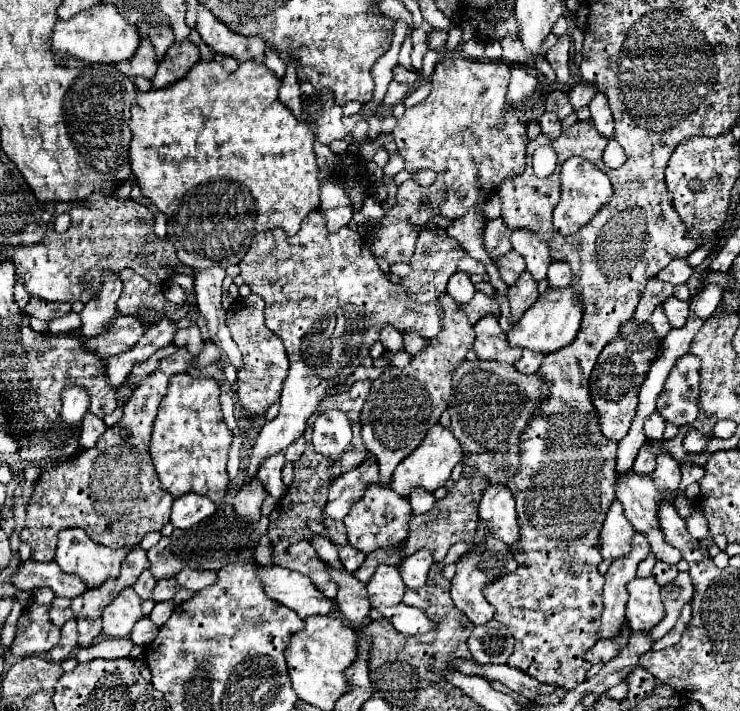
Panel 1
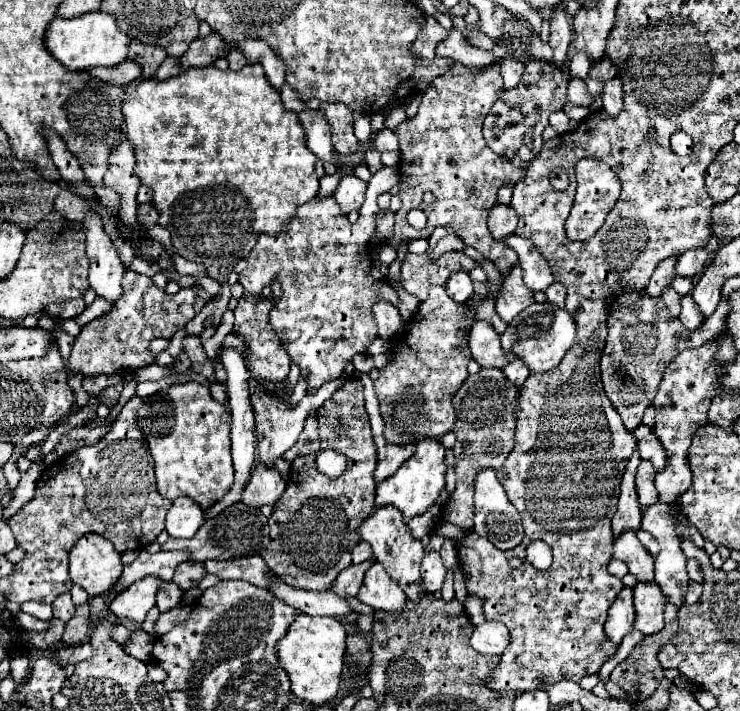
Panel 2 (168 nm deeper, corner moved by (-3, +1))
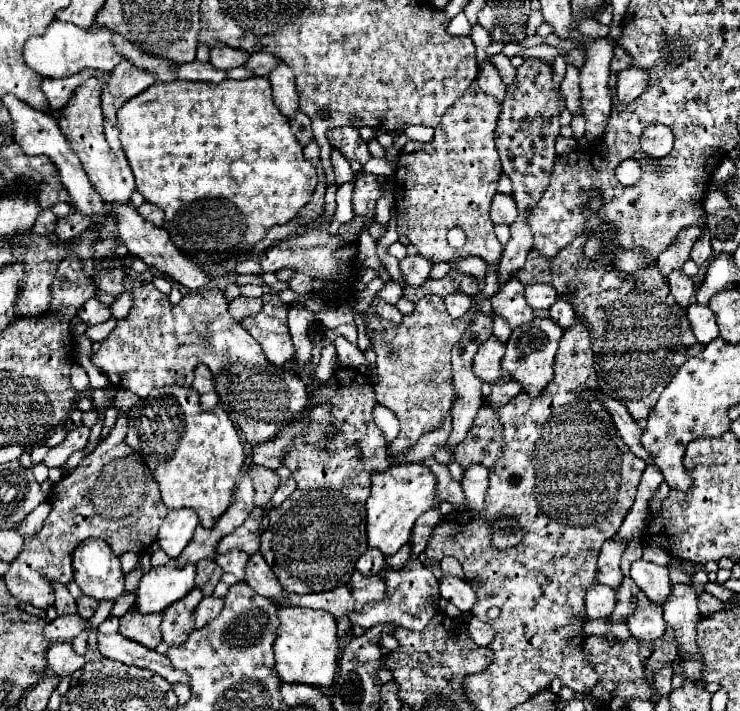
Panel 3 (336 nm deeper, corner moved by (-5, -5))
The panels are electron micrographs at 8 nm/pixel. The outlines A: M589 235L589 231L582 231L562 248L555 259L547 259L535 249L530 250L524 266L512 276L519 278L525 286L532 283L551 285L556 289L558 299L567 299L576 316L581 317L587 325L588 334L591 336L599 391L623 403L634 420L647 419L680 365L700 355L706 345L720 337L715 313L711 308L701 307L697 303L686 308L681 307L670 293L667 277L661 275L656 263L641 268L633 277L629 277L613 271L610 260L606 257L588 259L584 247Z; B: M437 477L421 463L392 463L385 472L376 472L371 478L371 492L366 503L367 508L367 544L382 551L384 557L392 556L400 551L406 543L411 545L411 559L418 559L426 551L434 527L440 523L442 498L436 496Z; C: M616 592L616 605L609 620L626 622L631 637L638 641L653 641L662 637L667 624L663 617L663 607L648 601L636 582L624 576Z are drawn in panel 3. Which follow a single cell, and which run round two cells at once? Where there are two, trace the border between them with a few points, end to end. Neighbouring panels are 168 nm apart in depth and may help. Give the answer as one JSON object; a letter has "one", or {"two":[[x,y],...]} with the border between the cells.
{"A":{"two":[[686,308],[687,320],[693,335],[704,346]]},"B":{"two":[[436,496],[434,498],[434,506],[426,510],[414,522],[407,540],[408,542]]},"C":{"two":[[641,591],[636,596],[635,607],[626,621]]}}

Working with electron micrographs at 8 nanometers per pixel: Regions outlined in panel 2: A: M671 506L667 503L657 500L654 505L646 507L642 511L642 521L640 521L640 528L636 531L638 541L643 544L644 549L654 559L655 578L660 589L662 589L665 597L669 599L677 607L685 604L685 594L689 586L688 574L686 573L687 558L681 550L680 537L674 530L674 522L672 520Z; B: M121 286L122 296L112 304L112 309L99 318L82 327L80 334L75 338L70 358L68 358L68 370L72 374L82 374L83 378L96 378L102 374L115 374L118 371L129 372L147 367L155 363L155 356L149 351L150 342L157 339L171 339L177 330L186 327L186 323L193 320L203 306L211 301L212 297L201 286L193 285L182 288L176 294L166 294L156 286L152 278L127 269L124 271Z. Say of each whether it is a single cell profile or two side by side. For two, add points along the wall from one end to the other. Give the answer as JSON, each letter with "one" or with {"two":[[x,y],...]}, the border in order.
{"A":{"two":[[638,529],[647,531],[657,542],[658,552],[655,556]]},"B":"one"}

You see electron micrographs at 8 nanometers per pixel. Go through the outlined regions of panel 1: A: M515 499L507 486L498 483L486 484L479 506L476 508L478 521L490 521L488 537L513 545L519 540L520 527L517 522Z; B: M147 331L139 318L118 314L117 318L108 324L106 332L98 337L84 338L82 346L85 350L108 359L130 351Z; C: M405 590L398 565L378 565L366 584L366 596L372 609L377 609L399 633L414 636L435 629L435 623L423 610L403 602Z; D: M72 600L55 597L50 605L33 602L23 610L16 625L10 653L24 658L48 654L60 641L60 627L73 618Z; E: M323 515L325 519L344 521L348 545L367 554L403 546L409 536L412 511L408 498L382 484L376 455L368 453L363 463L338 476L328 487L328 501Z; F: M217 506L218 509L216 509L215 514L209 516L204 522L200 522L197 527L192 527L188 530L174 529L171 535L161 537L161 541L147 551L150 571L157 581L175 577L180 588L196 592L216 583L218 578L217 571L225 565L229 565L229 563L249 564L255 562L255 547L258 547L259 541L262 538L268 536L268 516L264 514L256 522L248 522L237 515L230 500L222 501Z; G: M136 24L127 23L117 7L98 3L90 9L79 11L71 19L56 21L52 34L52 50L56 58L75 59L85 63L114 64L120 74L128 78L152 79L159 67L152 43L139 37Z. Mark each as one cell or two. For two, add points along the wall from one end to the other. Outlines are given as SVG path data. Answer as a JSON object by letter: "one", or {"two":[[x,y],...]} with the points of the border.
{"A":"one","B":"one","C":"one","D":{"two":[[50,605],[48,608],[48,618],[59,628]]},"E":{"two":[[381,484],[373,483],[348,511],[343,518],[344,520]]},"F":{"two":[[216,572],[201,567],[186,567],[174,576]]},"G":{"two":[[141,39],[129,58],[114,64]]}}

